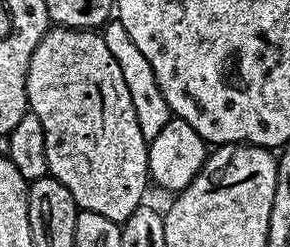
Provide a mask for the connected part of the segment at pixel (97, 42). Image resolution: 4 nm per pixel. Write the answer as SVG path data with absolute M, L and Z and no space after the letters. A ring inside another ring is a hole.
M59 25L50 28L43 40L39 40L39 48L35 48L27 68L27 100L31 113L39 116L39 124L43 124L49 174L71 192L81 210L99 212L99 216L107 216L107 220L124 224L131 212L146 201L145 189L151 186L149 142L143 132L139 132L131 92L127 92L123 72L119 64L115 64L115 56L111 56L104 37L92 29Z

